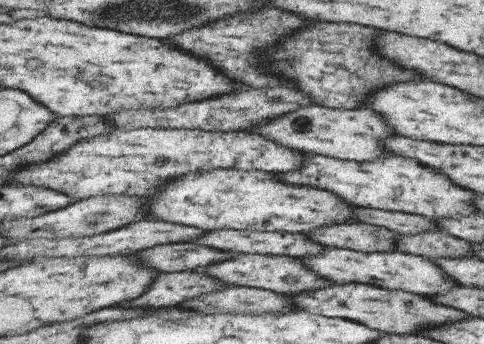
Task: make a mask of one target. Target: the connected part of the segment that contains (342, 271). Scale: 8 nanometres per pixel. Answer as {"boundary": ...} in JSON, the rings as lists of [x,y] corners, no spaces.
{"boundary":[[[329,247],[329,250],[317,256],[309,256],[302,260],[305,260],[305,264],[309,264],[309,268],[313,268],[313,272],[335,283],[365,283],[390,291],[409,291],[427,297],[443,296],[446,292],[451,292],[453,288],[461,286],[457,280],[453,280],[453,276],[449,276],[449,272],[445,272],[445,268],[437,264],[435,259],[401,251],[366,253],[353,249]]]}

